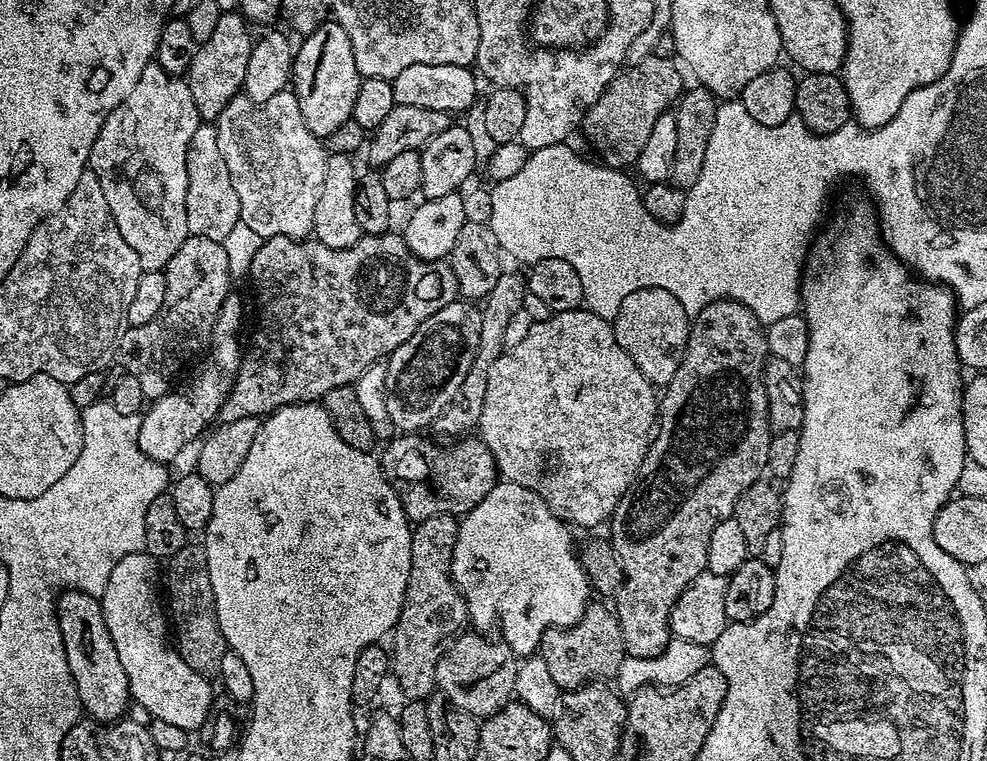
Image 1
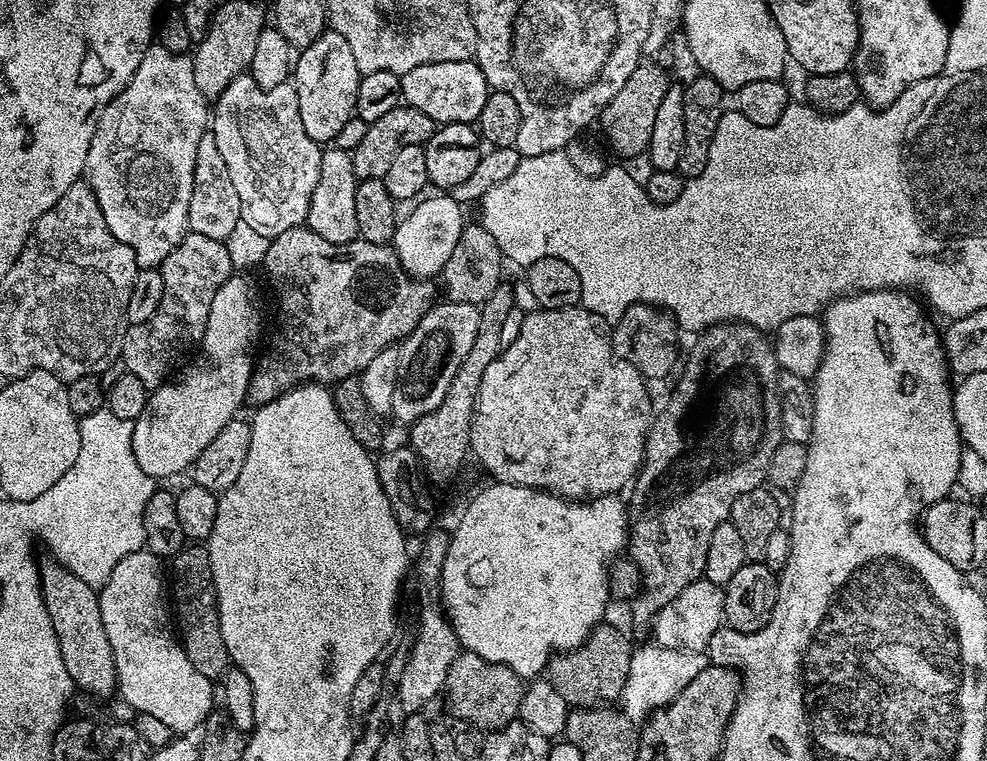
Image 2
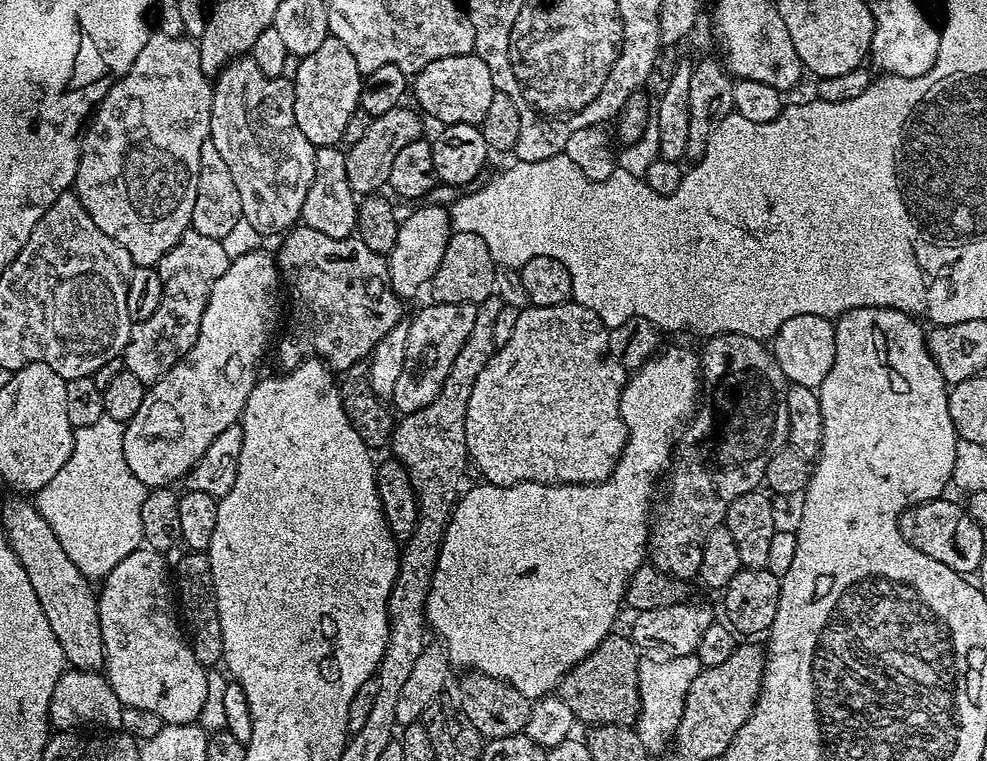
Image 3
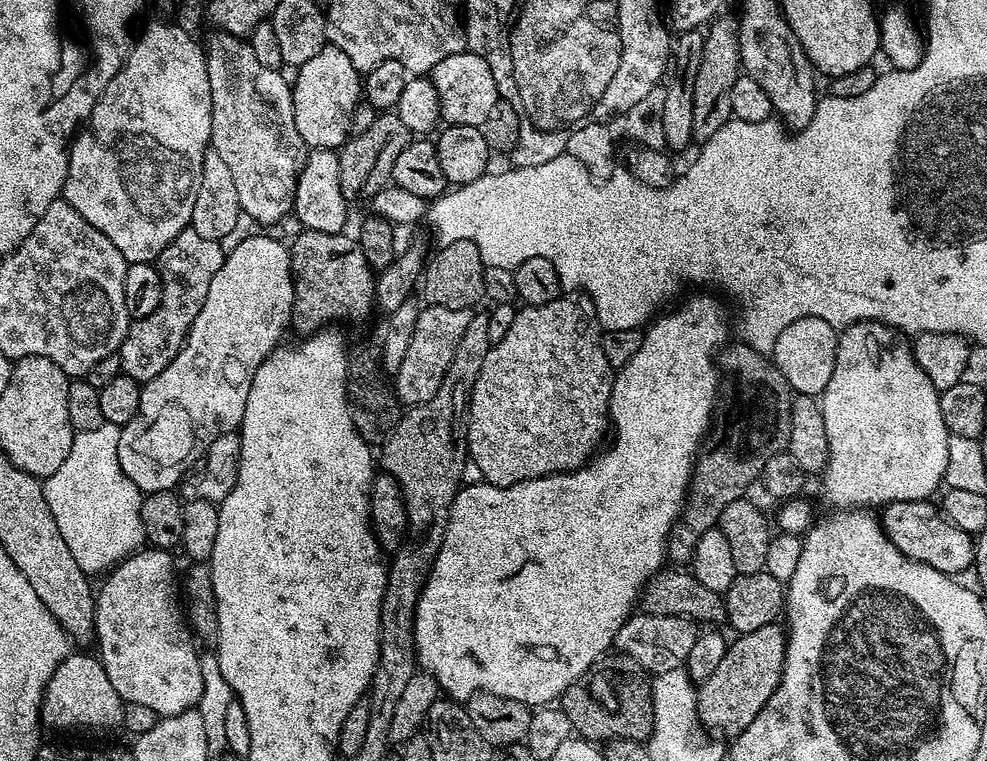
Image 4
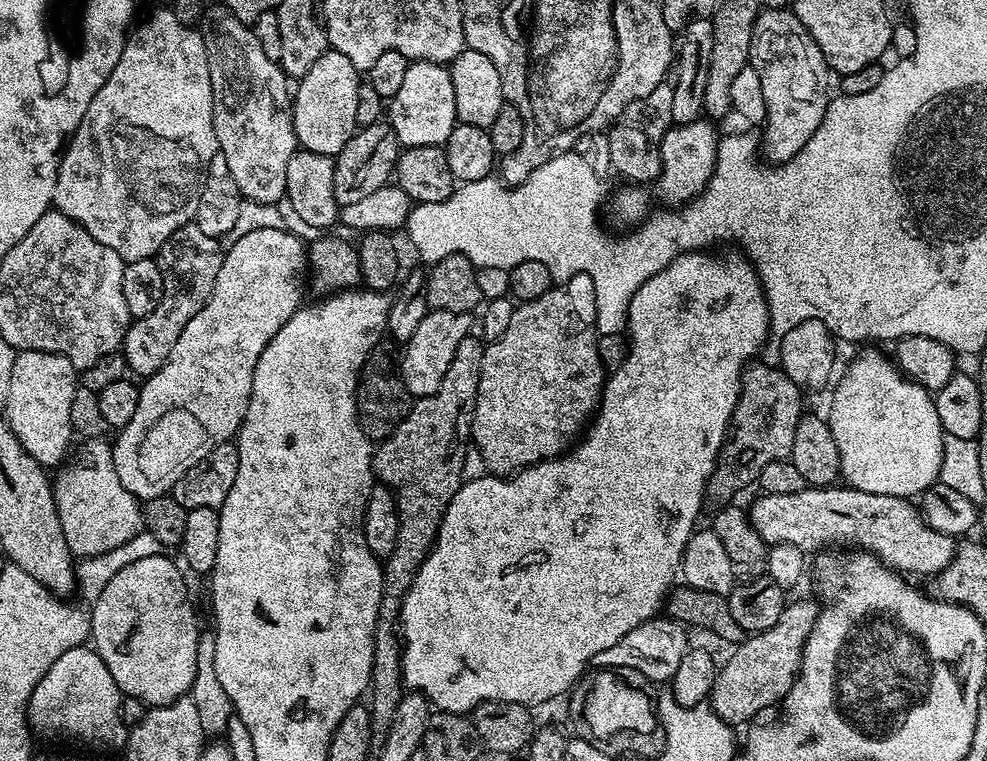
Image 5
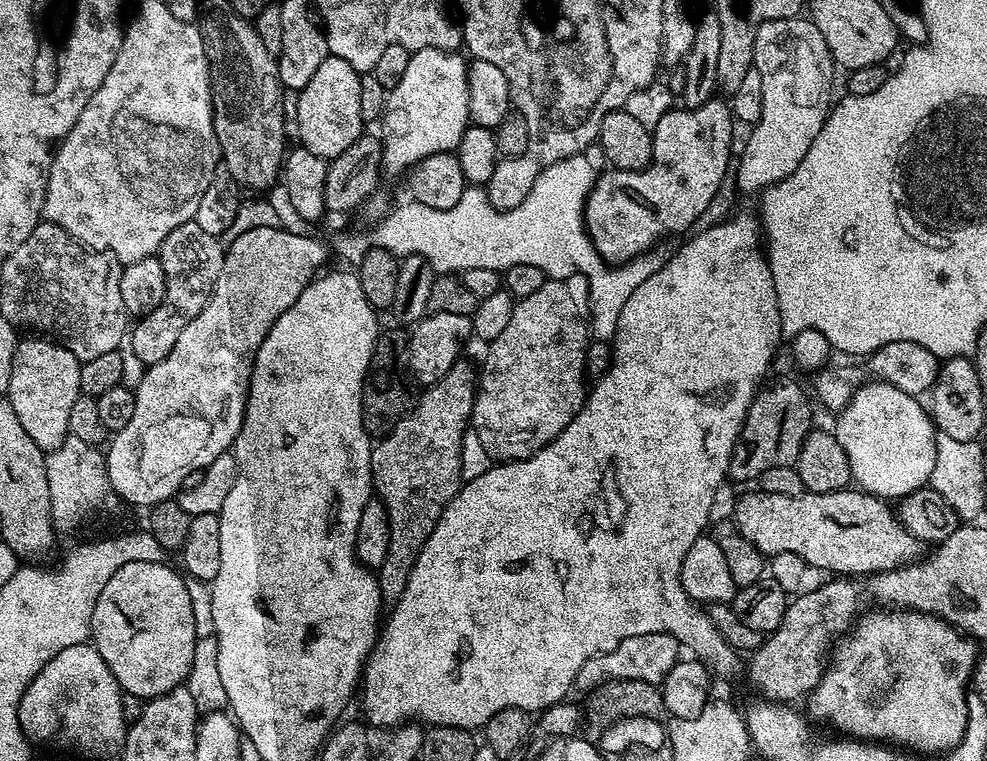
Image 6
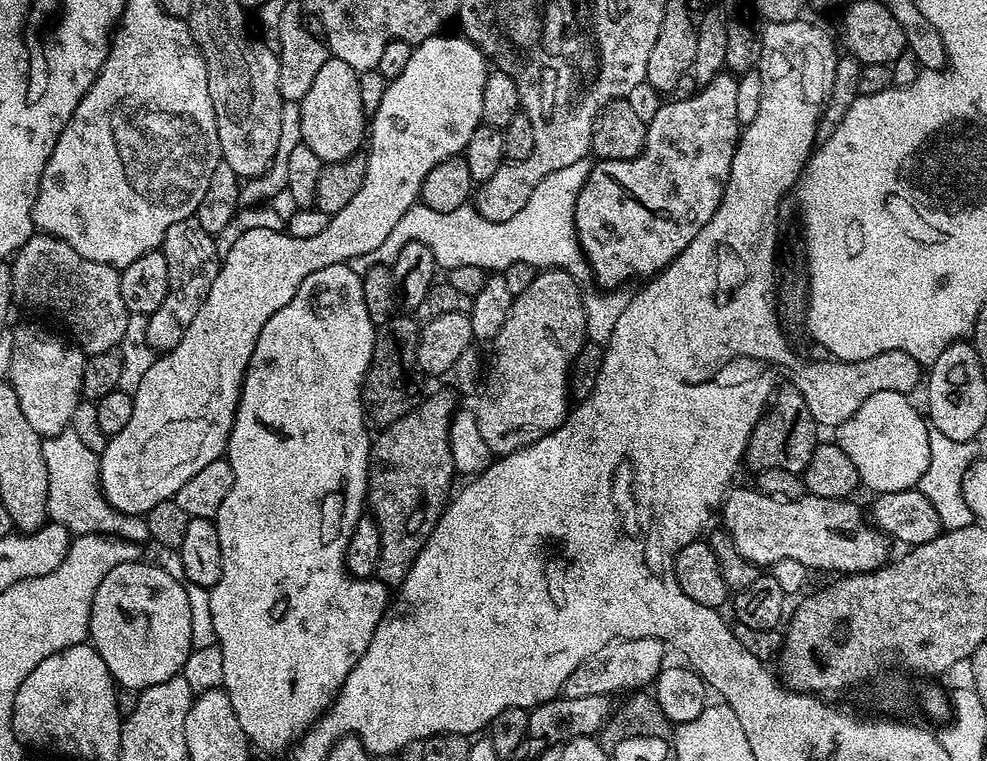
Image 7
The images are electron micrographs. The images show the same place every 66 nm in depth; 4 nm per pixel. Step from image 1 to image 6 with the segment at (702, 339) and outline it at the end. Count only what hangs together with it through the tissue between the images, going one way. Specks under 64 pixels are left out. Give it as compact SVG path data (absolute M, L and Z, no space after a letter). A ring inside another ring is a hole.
M776 380L765 383L752 400L744 419L740 439L736 441L728 476L736 480L759 481L762 472L774 467L793 467L802 454L802 442L806 442L814 427L809 393L796 380Z

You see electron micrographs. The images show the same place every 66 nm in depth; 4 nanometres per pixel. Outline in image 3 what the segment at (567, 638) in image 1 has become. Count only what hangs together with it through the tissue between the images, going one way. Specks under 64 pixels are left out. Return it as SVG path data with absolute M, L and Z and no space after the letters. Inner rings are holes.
M609 634L582 662L561 678L558 694L584 726L618 724L628 726L639 717L640 691L634 690L642 663L642 653L627 635Z

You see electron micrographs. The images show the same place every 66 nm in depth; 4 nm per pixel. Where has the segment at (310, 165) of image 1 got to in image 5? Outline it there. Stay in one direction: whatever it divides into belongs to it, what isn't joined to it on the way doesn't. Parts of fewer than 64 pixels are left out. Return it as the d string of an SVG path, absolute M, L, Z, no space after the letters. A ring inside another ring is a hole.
M223 3L205 7L198 31L204 38L210 66L212 121L219 155L226 158L226 166L230 166L245 201L279 205L286 196L286 166L298 151L289 77L277 61L266 58L251 27L234 18Z

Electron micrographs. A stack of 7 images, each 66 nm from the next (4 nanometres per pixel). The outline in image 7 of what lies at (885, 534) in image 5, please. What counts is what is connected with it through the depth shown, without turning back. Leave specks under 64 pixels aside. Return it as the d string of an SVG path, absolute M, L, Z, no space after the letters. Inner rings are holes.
M733 487L724 497L722 516L724 512L723 531L738 546L738 554L757 566L770 566L782 558L791 558L802 562L809 570L816 568L820 572L836 572L835 574L855 574L858 572L873 572L875 568L883 568L889 563L889 537L879 528L873 526L860 513L860 508L851 499L835 500L834 498L818 498L805 494L797 500L780 500L757 491L755 487Z

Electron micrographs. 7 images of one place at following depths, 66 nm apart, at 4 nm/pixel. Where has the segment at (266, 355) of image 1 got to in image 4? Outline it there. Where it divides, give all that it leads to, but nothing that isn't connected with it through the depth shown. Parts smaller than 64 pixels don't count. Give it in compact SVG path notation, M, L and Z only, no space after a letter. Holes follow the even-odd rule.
M300 230L290 240L292 258L292 279L294 280L294 306L292 307L291 327L297 328L300 334L319 332L335 325L335 320L364 320L374 309L376 298L376 280L374 269L366 262L366 254L362 254L359 239L348 237L348 234L322 234L318 230Z

